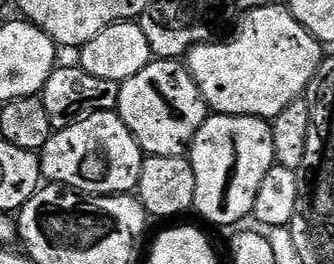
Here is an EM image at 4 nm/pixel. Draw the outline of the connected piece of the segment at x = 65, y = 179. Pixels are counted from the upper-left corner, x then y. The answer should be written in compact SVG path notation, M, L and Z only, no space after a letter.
M104 111L83 121L75 121L75 125L67 129L54 131L47 145L39 152L39 158L42 176L50 184L70 187L72 191L79 191L83 195L127 195L136 192L145 155L120 115L116 111Z

